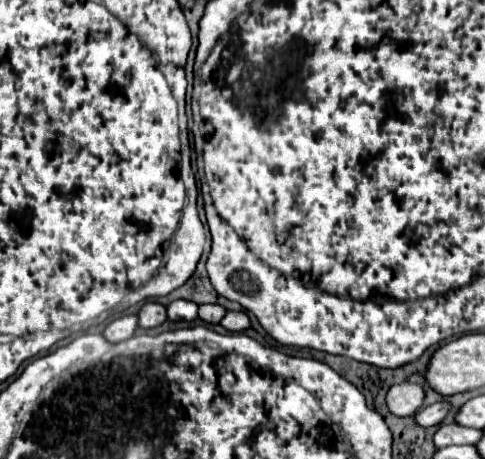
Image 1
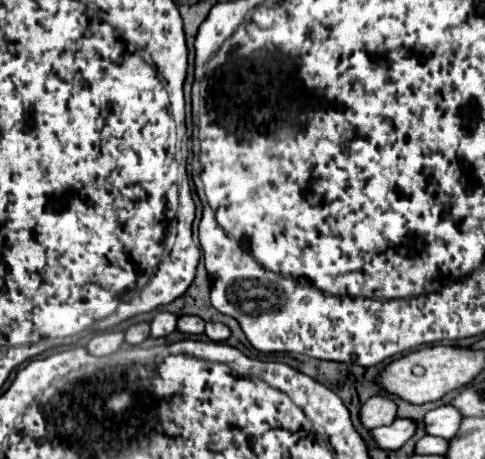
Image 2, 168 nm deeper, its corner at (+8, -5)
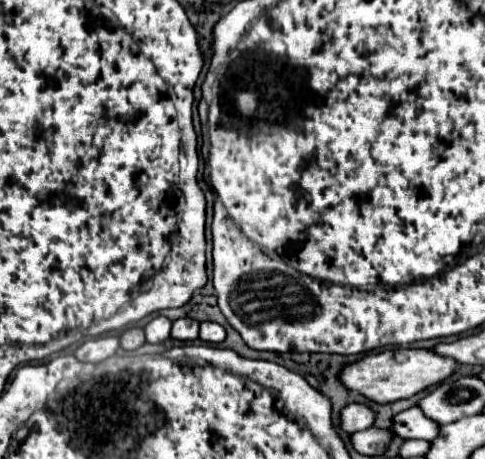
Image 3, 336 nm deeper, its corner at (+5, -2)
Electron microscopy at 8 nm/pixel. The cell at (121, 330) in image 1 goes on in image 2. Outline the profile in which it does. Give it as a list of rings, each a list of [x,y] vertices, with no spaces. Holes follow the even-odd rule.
[[[108,331],[108,333],[96,333],[88,345],[86,351],[94,357],[104,357],[104,355],[112,355],[116,353],[124,343],[124,333],[120,331]]]

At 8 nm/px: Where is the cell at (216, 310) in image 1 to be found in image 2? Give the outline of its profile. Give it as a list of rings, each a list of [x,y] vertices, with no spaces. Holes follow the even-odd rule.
[[[192,315],[178,317],[176,331],[184,333],[184,335],[202,335],[204,333],[204,321],[200,317],[192,317]]]

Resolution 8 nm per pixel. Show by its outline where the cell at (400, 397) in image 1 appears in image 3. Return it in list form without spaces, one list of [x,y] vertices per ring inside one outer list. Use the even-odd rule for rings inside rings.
[[[349,404],[341,412],[341,428],[349,434],[371,428],[375,422],[375,412],[367,404]]]

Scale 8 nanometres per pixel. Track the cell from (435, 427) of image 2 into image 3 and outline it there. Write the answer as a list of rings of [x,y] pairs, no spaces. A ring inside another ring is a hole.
[[[419,406],[409,408],[393,418],[393,430],[397,436],[409,440],[409,438],[421,438],[421,440],[435,440],[439,436],[439,422],[427,418]]]

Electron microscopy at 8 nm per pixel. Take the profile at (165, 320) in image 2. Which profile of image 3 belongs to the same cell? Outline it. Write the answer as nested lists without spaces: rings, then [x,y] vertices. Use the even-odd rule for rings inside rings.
[[[157,316],[145,326],[145,336],[147,336],[147,342],[151,344],[167,340],[169,332],[171,332],[171,320],[167,316]]]

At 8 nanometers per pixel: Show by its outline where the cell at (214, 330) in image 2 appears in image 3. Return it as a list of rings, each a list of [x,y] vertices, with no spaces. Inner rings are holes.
[[[201,322],[201,330],[199,330],[199,338],[203,342],[213,342],[219,344],[225,340],[225,328],[217,322]]]

